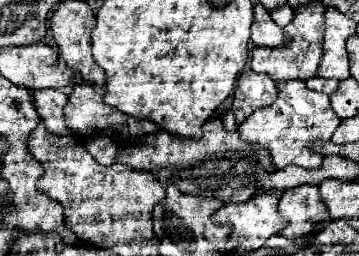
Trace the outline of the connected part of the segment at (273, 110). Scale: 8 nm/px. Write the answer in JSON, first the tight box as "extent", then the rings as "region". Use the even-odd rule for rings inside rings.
{"extent":[238,81,340,169],"region":[[[278,81],[278,99],[274,105],[254,111],[250,119],[246,119],[240,127],[238,133],[242,139],[250,143],[258,143],[262,147],[268,147],[272,151],[272,163],[276,169],[288,167],[288,165],[300,165],[300,167],[320,167],[322,165],[322,155],[314,153],[310,145],[316,139],[330,141],[334,129],[340,125],[338,115],[330,107],[328,95],[310,91],[304,81]]]}

